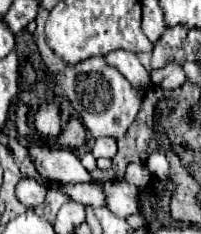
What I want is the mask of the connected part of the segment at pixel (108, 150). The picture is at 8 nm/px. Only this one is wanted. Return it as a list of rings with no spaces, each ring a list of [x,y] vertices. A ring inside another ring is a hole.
[[[98,138],[92,148],[94,158],[114,158],[116,152],[118,152],[118,146],[114,138]]]

